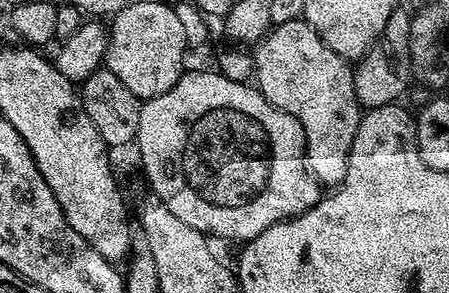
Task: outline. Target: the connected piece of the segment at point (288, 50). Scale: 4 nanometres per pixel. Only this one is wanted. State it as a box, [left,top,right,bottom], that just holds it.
[253,20,361,187]

